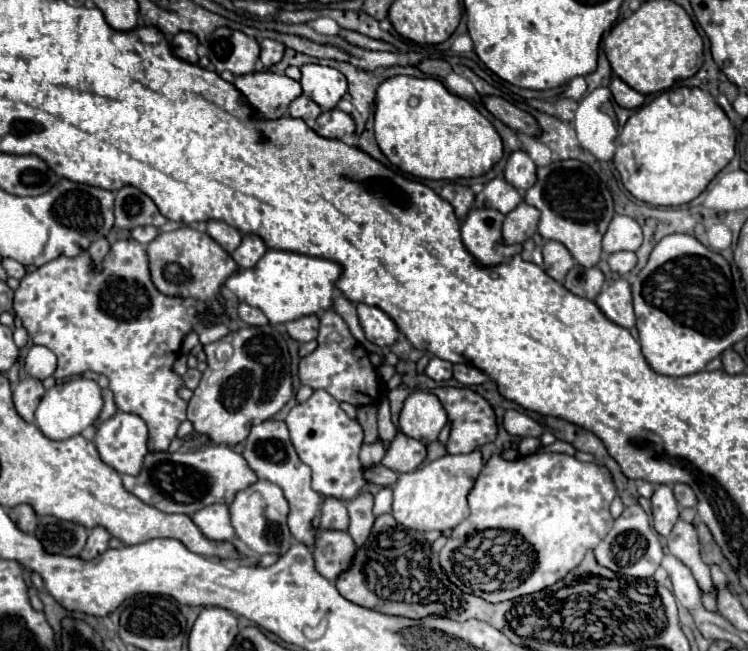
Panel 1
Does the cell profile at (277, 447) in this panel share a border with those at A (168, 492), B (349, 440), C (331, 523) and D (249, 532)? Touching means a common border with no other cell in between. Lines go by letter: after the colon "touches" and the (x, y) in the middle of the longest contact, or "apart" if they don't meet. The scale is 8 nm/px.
A: touches (248, 466)
B: touches (301, 459)
C: touches (319, 507)
D: touches (285, 499)

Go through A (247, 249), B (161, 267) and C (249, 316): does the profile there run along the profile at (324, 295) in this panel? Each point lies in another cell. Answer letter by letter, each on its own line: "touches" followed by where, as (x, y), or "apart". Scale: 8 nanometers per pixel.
A: touches (256, 260)
B: touches (228, 275)
C: touches (258, 308)

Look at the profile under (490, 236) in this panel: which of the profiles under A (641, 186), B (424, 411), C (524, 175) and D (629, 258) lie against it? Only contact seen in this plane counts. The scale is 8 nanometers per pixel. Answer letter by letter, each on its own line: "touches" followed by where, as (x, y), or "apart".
A: apart
B: apart
C: apart
D: apart

